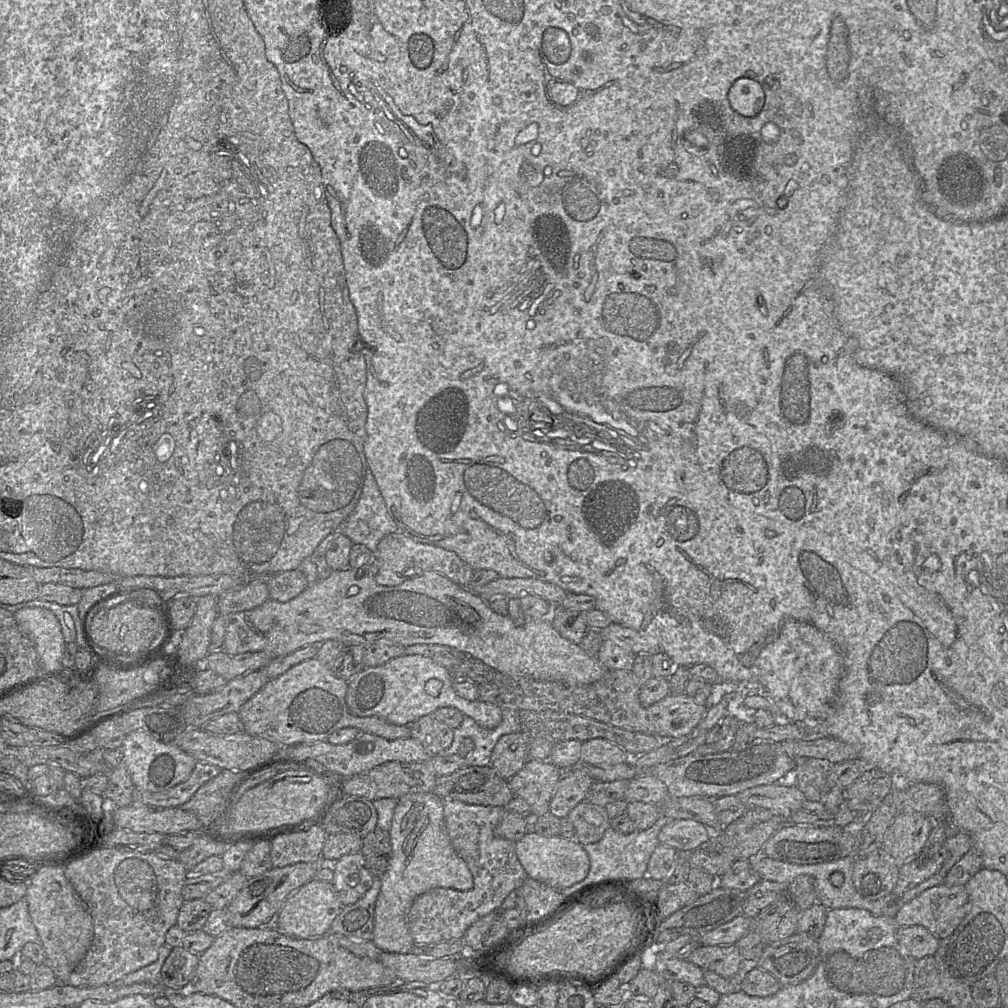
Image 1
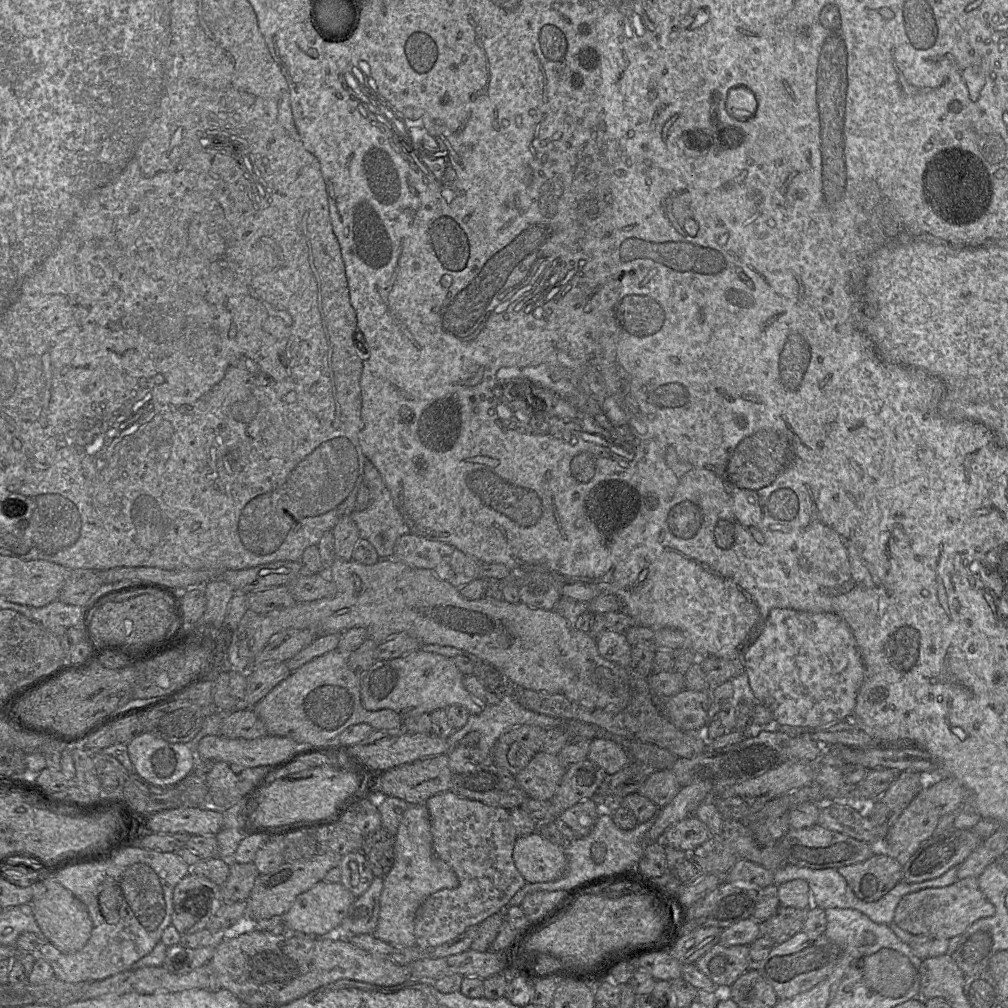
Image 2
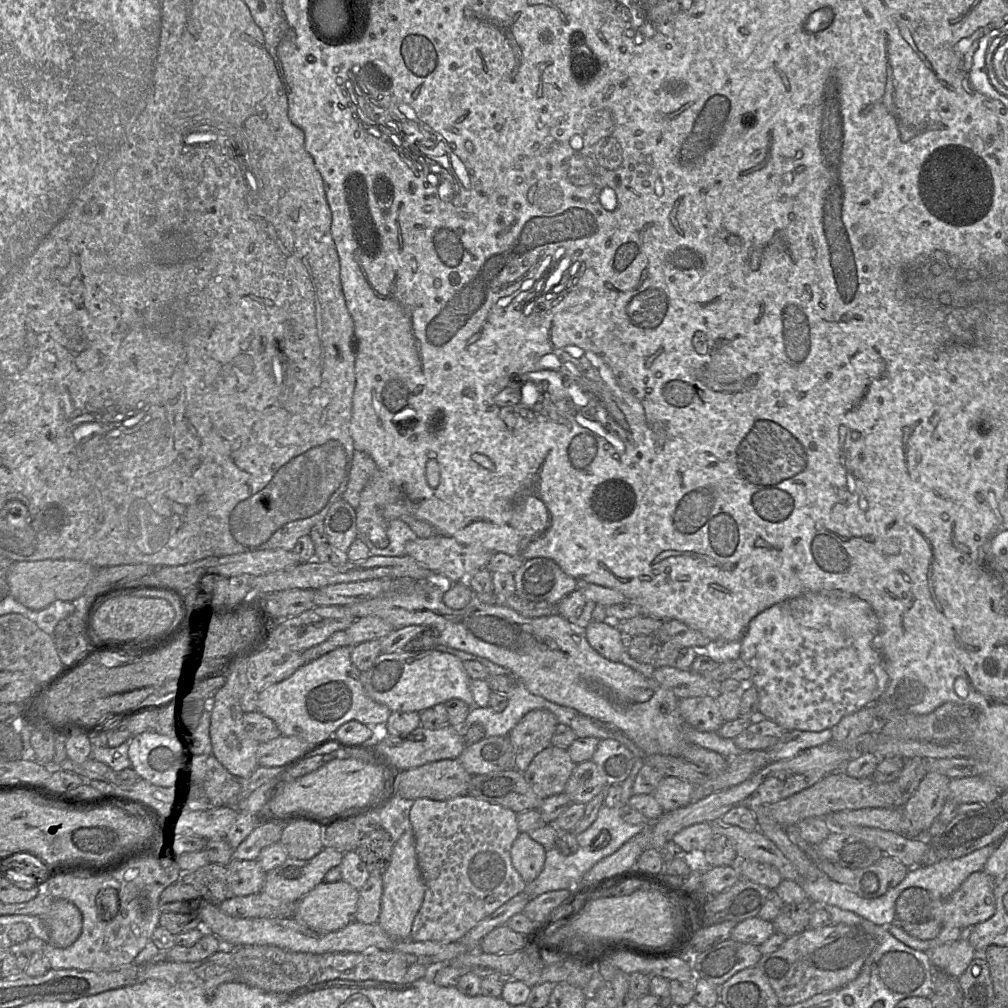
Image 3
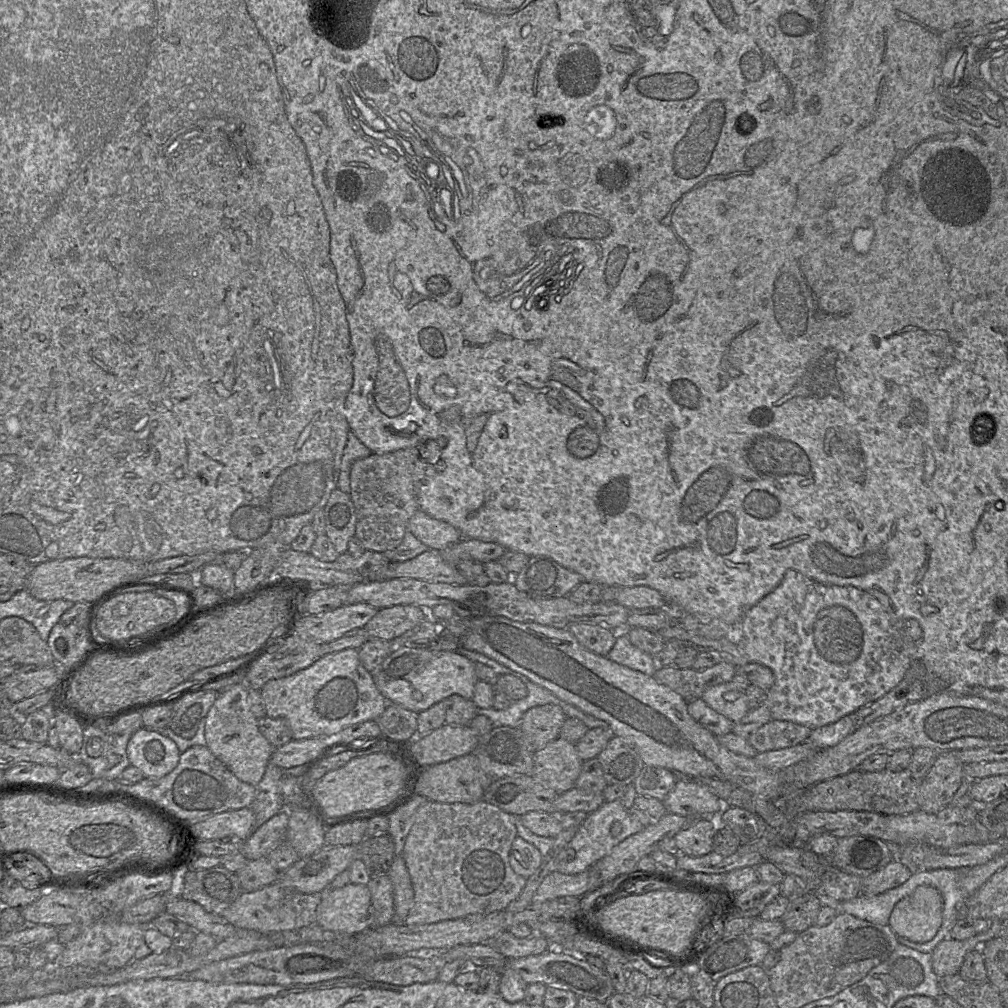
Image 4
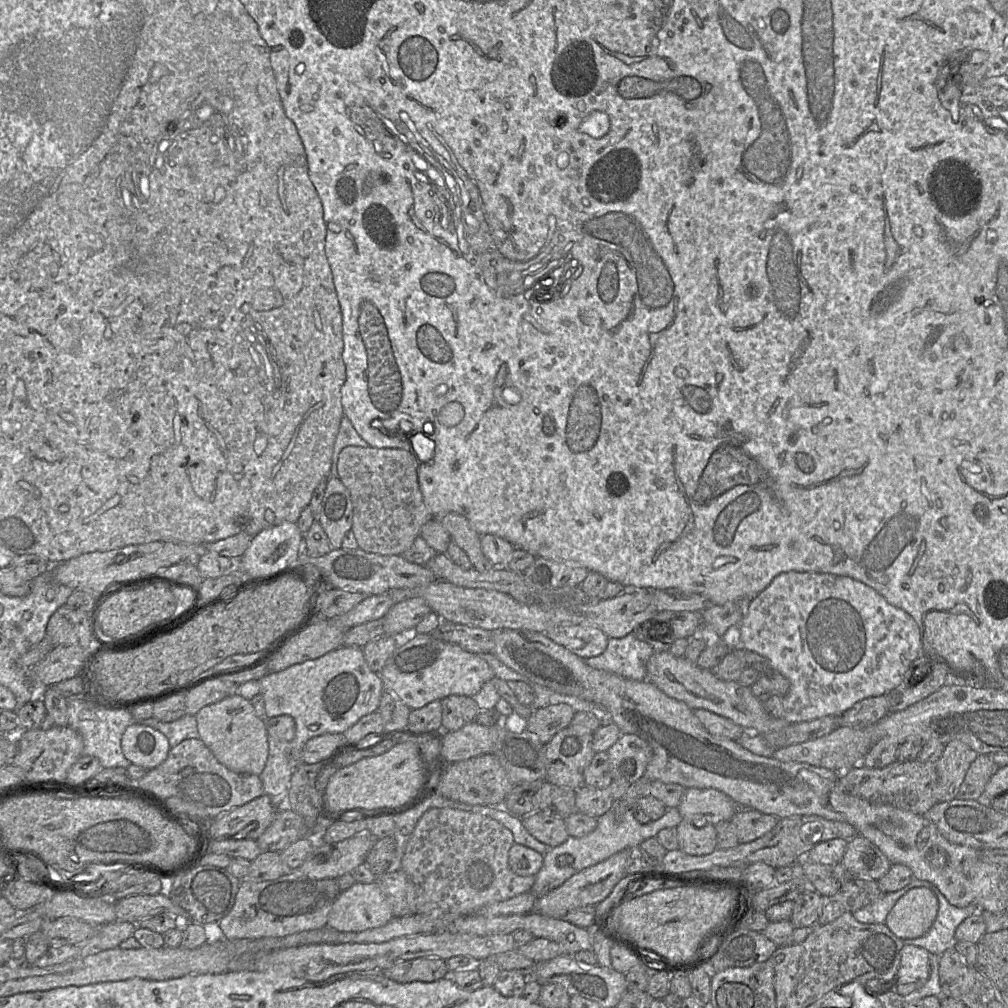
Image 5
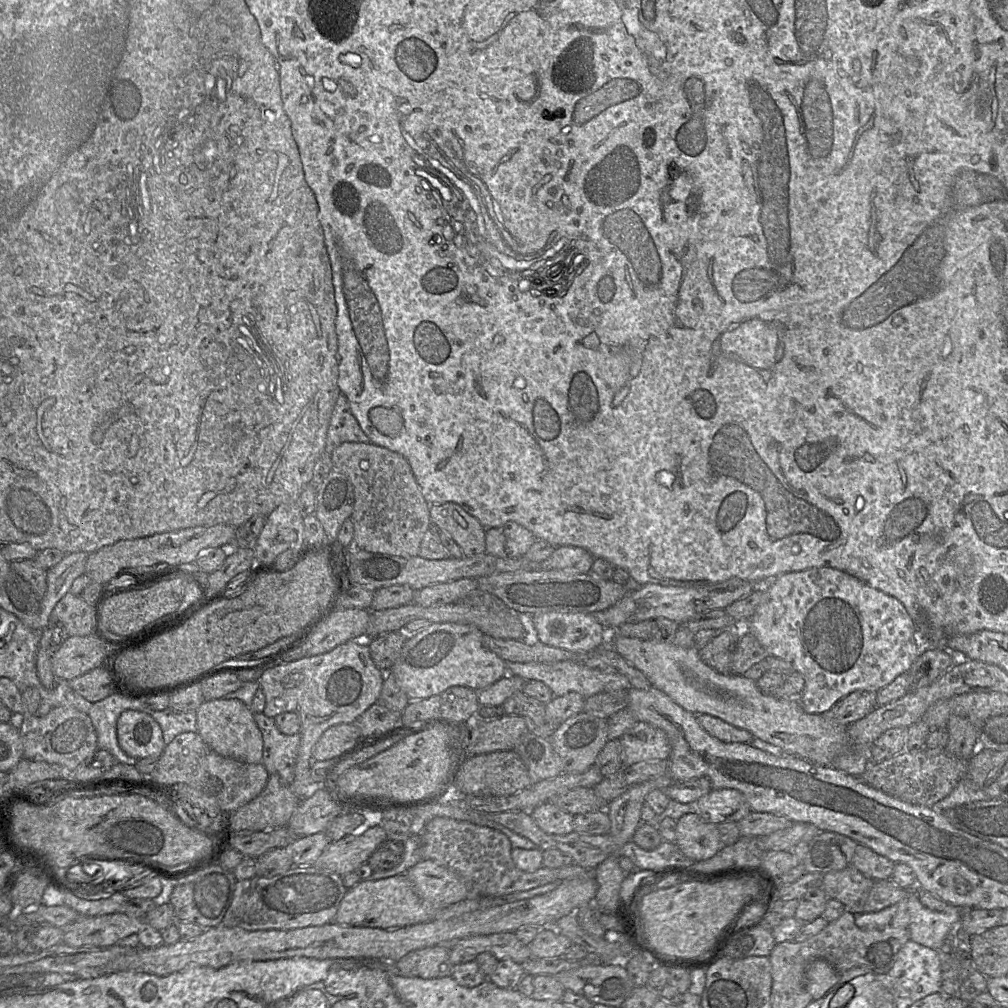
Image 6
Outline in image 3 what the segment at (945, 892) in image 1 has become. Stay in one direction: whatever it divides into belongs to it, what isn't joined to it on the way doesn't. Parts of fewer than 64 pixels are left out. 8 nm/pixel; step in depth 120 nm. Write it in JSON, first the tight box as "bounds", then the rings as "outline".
{"bounds":[895,871,996,929],"outline":[[[985,871],[970,874],[960,887],[946,899],[938,899],[919,887],[905,889],[897,898],[895,905],[896,923],[922,923],[936,920],[942,926],[961,929],[975,926],[991,918],[996,911],[993,878]]]}

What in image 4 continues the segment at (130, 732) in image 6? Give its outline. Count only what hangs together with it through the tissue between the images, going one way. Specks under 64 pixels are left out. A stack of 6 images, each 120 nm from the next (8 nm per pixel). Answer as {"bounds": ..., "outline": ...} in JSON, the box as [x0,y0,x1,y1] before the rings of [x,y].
{"bounds":[127,728,180,778],"outline":[[[148,728],[134,732],[127,743],[130,765],[142,771],[147,778],[160,778],[170,773],[179,763],[180,754],[172,739]]]}

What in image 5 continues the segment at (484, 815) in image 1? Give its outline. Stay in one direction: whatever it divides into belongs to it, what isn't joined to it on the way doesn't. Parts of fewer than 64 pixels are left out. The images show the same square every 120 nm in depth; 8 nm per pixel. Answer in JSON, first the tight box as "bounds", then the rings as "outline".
{"bounds":[401,807,536,916],"outline":[[[448,807],[429,808],[418,820],[401,862],[401,869],[417,890],[417,913],[444,912],[452,916],[465,916],[491,903],[530,891],[536,877],[519,876],[509,866],[508,853],[513,843],[512,832],[488,816]]]}

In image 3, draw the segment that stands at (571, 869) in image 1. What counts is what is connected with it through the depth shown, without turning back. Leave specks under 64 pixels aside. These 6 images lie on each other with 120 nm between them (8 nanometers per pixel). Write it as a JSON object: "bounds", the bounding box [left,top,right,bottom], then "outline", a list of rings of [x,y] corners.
{"bounds":[510,832,546,884],"outline":[[[520,832],[514,840],[510,850],[511,861],[526,884],[535,880],[541,873],[546,852],[545,848],[526,832]]]}

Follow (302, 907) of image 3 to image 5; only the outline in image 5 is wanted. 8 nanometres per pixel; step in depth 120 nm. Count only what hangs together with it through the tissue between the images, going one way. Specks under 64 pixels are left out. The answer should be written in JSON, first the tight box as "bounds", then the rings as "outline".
{"bounds":[327,882,394,932],"outline":[[[355,882],[335,900],[327,925],[338,931],[361,932],[384,926],[394,918],[379,884]]]}

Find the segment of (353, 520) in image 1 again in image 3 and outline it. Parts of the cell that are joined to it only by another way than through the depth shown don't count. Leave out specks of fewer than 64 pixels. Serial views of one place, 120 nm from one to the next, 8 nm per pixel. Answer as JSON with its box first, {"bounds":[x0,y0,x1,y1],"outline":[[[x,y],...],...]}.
{"bounds":[359,519,417,557],"outline":[[[395,519],[388,522],[386,534],[389,538],[389,545],[386,548],[377,548],[365,535],[359,538],[369,549],[370,556],[401,557],[406,555],[405,545],[409,541],[415,540],[417,535],[403,521]]]}

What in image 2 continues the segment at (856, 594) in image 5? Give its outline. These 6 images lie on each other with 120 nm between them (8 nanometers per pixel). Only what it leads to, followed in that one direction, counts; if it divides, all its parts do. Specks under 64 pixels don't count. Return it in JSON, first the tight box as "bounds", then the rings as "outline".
{"bounds":[742,608,864,727],"outline":[[[773,608],[767,617],[757,640],[744,652],[742,662],[748,674],[749,683],[759,704],[765,706],[773,717],[773,727],[819,727],[822,725],[849,720],[856,706],[856,698],[864,679],[864,664],[856,639],[847,623],[838,615],[828,612],[805,612],[790,608]]]}

